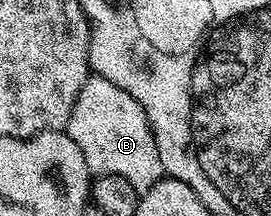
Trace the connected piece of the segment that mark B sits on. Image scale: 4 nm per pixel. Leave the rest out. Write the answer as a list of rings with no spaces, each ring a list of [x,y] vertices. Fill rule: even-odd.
[[[91,74],[84,81],[64,130],[80,145],[80,153],[84,153],[84,161],[95,176],[124,177],[140,193],[152,189],[164,178],[160,153],[144,109],[120,85],[112,85],[104,77]]]

